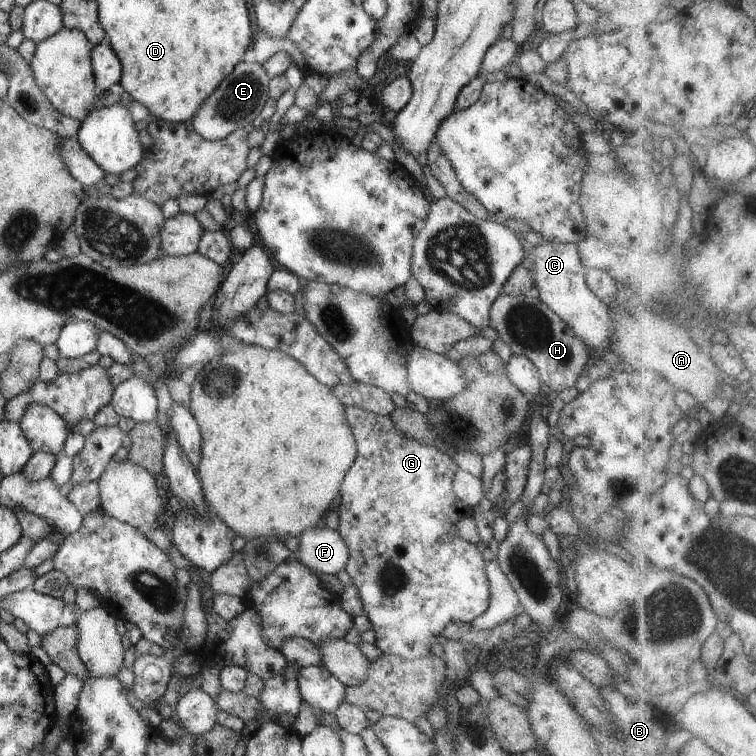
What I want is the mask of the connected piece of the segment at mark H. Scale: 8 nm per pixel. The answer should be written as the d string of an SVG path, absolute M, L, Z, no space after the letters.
M501 295L492 304L490 327L498 330L498 338L510 346L514 355L524 356L536 366L541 382L552 393L574 387L591 357L591 350L572 328L538 298Z

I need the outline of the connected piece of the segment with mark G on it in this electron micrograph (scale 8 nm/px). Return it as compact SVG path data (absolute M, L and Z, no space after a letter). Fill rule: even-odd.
M346 407L346 422L354 436L357 454L356 460L352 467L346 472L344 480L339 491L340 507L338 513L340 516L340 526L338 526L338 534L342 536L342 540L348 546L348 564L346 564L346 572L352 578L353 585L358 589L362 604L364 604L364 614L370 622L371 629L376 633L376 646L386 655L400 656L412 660L412 658L420 658L420 656L428 656L431 654L431 644L437 642L436 638L442 635L448 624L465 622L470 623L472 620L479 618L489 608L490 586L486 574L486 562L482 552L478 550L475 544L466 541L466 538L458 538L458 530L456 530L456 522L460 518L471 515L474 510L466 508L465 505L455 496L453 488L453 480L459 467L454 460L447 454L443 453L440 448L436 448L430 444L422 444L418 440L412 440L408 436L404 436L402 432L396 430L394 422L390 416L376 415L355 407Z

